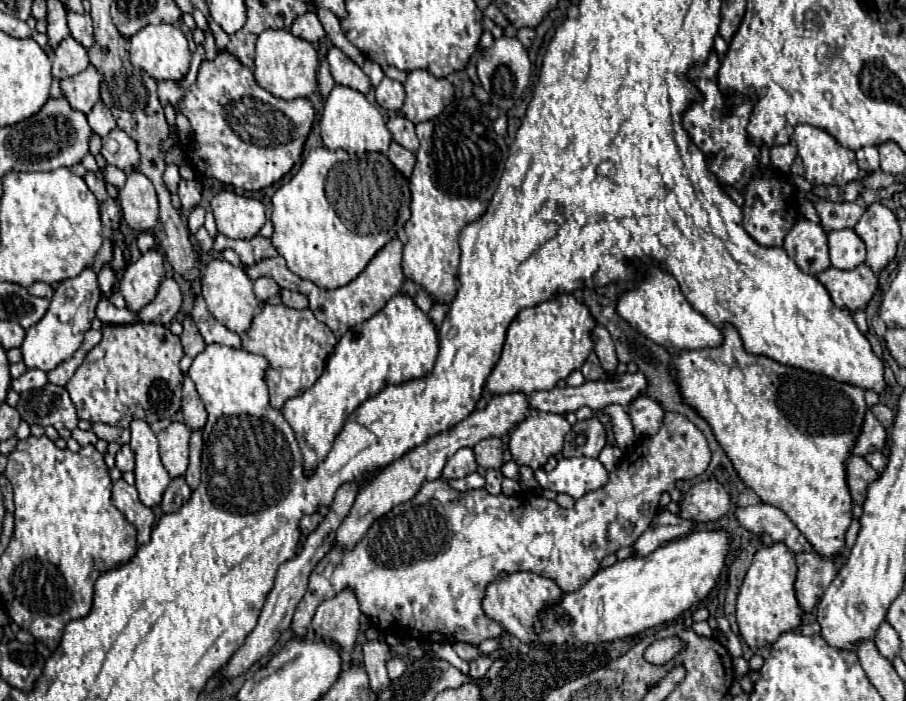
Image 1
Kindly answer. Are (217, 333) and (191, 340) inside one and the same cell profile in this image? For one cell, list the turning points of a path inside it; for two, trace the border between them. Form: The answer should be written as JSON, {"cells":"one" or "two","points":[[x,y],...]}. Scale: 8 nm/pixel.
{"cells":"two","points":[[189,314],[194,323],[196,323],[196,327],[200,330],[207,345]]}

